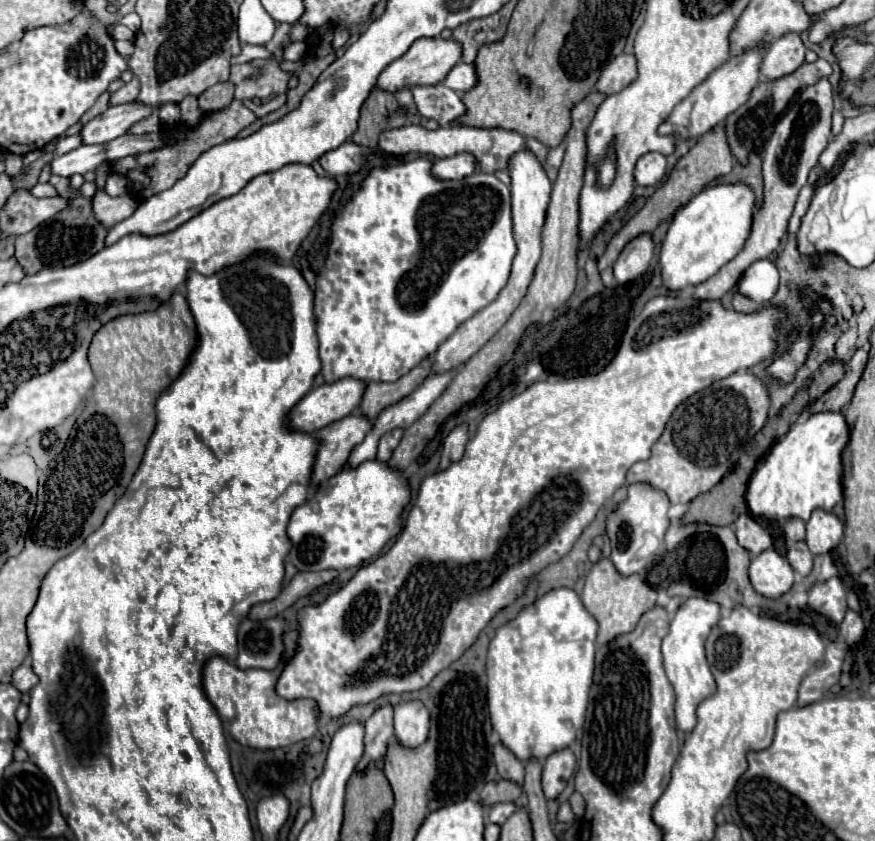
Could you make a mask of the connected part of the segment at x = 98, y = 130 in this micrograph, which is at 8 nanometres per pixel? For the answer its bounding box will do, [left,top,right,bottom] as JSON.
[82,103,154,145]

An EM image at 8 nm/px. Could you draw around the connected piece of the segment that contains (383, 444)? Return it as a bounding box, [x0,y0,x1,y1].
[378,429,404,463]

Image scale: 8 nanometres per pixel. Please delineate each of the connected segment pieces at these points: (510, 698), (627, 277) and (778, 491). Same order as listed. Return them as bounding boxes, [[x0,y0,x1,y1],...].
[[486,589,598,763],[614,235,654,285],[746,413,848,521]]

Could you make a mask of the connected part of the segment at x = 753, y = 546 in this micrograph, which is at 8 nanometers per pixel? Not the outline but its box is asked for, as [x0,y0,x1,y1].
[732,513,772,555]

